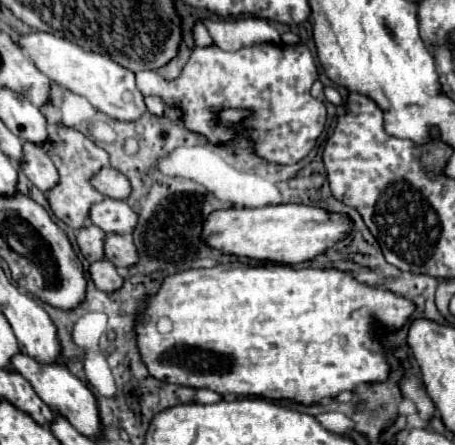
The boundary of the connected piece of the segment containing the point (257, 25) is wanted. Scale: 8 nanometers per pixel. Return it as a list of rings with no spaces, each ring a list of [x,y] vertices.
[[[239,18],[239,20],[223,20],[223,22],[205,20],[205,26],[213,36],[215,44],[227,52],[235,52],[239,48],[253,44],[281,42],[279,32],[263,18]]]

